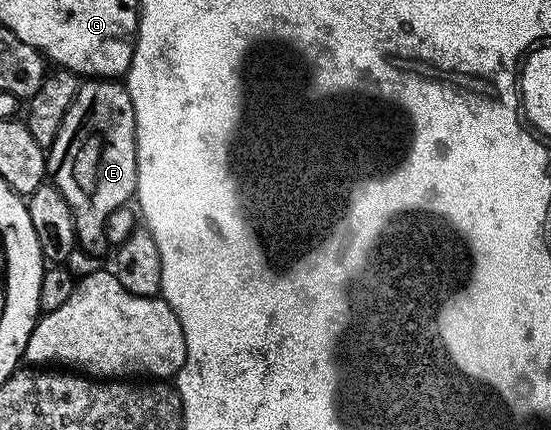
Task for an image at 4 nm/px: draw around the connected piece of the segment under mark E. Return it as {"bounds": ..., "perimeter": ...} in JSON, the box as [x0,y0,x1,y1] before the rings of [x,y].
{"bounds":[48,82,138,248],"perimeter":[[[106,82],[103,88],[94,88],[91,92],[79,90],[74,99],[73,106],[68,110],[68,114],[64,118],[64,122],[60,126],[60,134],[56,138],[56,142],[48,150],[48,168],[52,173],[52,184],[58,187],[60,195],[66,199],[65,207],[68,209],[72,223],[74,225],[74,234],[79,245],[82,244],[86,248],[98,248],[102,244],[102,235],[106,232],[106,223],[110,220],[110,215],[117,210],[121,204],[131,203],[132,197],[138,191],[138,155],[136,154],[136,118],[134,117],[134,103],[130,100],[130,93],[125,87],[118,82]]]}

